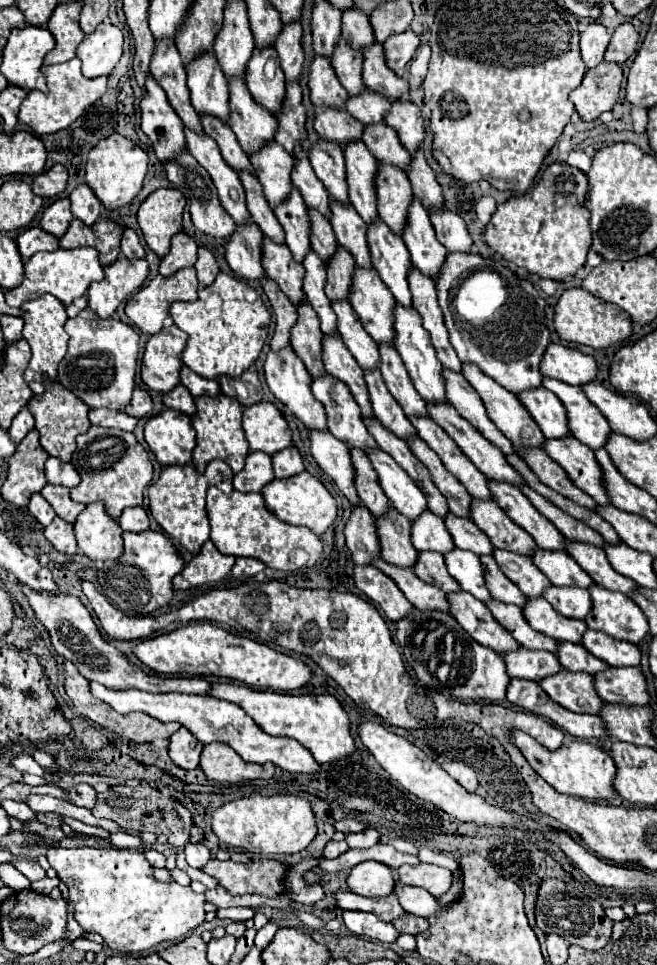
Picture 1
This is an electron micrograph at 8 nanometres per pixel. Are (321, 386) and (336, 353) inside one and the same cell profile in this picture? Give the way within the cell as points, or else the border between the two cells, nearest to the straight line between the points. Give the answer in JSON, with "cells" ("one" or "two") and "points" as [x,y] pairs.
{"cells":"two","points":[[329,374],[342,381],[344,385],[347,385],[351,396],[354,397],[359,408],[362,410],[364,418]]}

